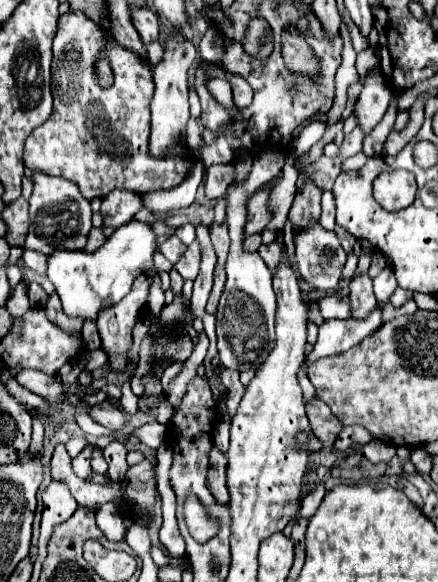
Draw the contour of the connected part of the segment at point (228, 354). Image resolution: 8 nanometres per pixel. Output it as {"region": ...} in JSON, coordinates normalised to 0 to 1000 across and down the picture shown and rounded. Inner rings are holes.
{"region":[[[607,254],[594,258],[580,268],[580,285],[566,302],[566,309],[534,326],[521,326],[521,395],[530,409],[530,430],[516,447],[516,491],[498,522],[493,536],[493,574],[498,574],[498,605],[502,622],[525,636],[584,636],[594,625],[603,625],[612,605],[621,601],[621,591],[630,591],[630,570],[626,570],[626,543],[630,543],[630,502],[621,495],[621,467],[594,447],[584,433],[566,436],[553,430],[553,395],[562,381],[562,347],[571,333],[612,313],[616,306],[635,302],[653,278],[658,261],[648,254]]]}

